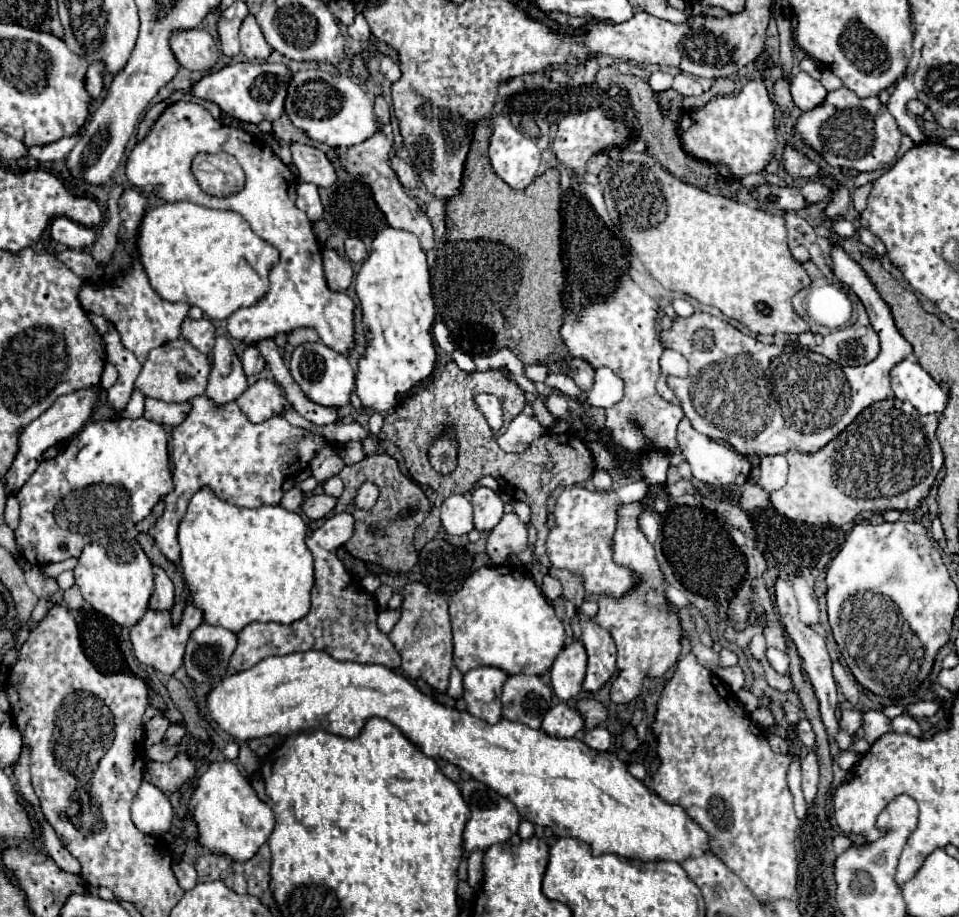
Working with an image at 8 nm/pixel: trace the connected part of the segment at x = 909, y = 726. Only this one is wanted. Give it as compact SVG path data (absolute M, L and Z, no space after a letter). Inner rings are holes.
M899 715L899 717L895 717L893 723L891 723L891 729L893 729L895 733L909 733L909 735L921 737L921 729L919 729L917 721L915 721L913 717L909 717L909 715Z

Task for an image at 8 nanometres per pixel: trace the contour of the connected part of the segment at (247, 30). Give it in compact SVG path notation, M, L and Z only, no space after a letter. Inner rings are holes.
M247 15L241 23L239 29L239 41L241 41L241 53L247 59L257 59L257 61L265 61L271 53L271 47L267 45L257 21L253 15Z

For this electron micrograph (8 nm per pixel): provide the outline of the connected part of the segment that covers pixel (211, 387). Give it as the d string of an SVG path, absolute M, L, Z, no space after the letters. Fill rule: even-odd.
M219 335L213 347L213 369L209 375L205 395L209 401L213 401L215 407L221 407L235 401L245 389L247 389L247 377L243 373L241 361L231 341Z

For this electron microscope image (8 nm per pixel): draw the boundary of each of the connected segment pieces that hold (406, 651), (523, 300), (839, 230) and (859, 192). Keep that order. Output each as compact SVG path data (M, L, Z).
M422 583L407 585L403 589L403 593L405 593L405 601L401 605L401 619L395 623L395 627L389 635L391 643L395 645L395 649L399 651L401 659L403 659L401 673L405 677L423 679L435 691L445 693L447 685L449 685L449 673L451 673L451 667L453 667L453 635L446 596L439 592L429 591Z
M481 119L475 125L471 149L465 161L461 191L447 199L447 233L443 251L437 255L431 285L437 307L437 321L445 323L453 335L453 343L469 357L493 355L499 349L511 349L523 365L551 365L569 357L567 347L559 337L563 323L563 263L559 257L559 231L561 231L561 187L559 171L547 169L527 189L515 191L501 179L495 179L487 159L491 137L491 119Z
M837 219L837 221L833 221L831 223L831 231L837 235L837 237L851 237L851 235L855 235L855 225L853 223L849 223L849 221L845 221L845 219Z
M863 185L863 187L857 187L857 189L853 191L853 195L851 195L853 207L855 207L859 213L867 207L867 197L869 197L869 193L871 193L871 185Z

